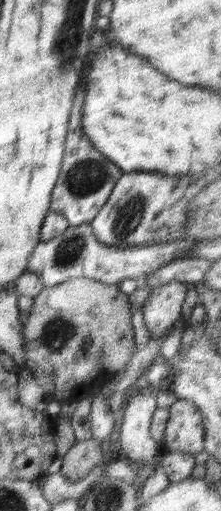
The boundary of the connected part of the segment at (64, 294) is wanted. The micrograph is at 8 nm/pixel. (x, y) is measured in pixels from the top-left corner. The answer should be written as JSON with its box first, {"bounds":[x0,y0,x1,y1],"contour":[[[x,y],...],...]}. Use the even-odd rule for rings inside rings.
{"bounds":[23,277,135,404],"contour":[[[79,277],[76,279],[69,279],[61,284],[52,287],[43,287],[43,290],[34,296],[34,304],[29,310],[29,317],[27,322],[23,325],[23,336],[25,338],[25,366],[31,369],[34,379],[39,386],[43,387],[45,394],[51,396],[53,400],[63,404],[66,401],[74,401],[84,399],[85,397],[94,397],[96,394],[100,394],[100,389],[113,378],[113,375],[118,370],[126,368],[126,365],[130,362],[131,356],[135,351],[135,335],[132,325],[132,311],[129,304],[128,294],[120,291],[120,288],[116,284],[105,284],[97,280],[93,280],[87,277]]]}

